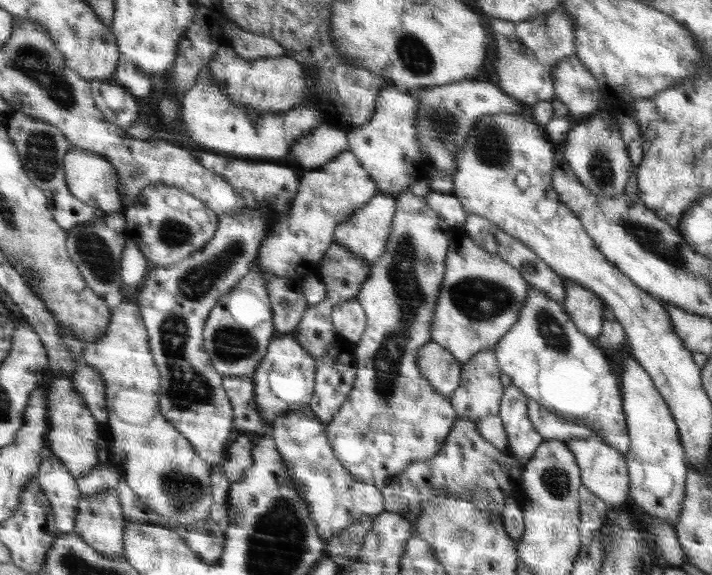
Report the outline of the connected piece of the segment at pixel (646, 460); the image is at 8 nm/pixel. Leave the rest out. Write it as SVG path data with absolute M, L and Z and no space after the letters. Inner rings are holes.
M632 356L623 363L624 373L620 376L620 386L624 395L629 438L632 440L632 448L628 452L632 483L630 496L646 514L676 527L685 504L689 472L688 455L681 442L680 428L676 419L672 418L670 407L654 387L652 378L641 363Z

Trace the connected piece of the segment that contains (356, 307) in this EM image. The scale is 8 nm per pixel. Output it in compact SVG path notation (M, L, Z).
M355 297L333 305L331 320L337 337L348 339L355 344L360 341L367 323L364 310Z

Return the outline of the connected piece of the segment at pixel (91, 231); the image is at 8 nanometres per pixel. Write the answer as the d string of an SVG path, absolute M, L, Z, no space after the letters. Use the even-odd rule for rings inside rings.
M101 211L100 215L104 213L104 218L92 222L92 224L80 224L74 226L68 231L68 252L78 270L80 270L81 278L84 279L86 284L89 284L92 290L96 291L98 296L105 298L106 294L114 294L114 292L121 292L124 289L124 284L121 280L121 258L127 246L124 240L124 216L122 212L105 212Z

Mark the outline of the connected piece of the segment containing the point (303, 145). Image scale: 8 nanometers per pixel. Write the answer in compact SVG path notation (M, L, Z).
M322 122L306 136L294 141L288 156L292 156L302 168L316 169L328 164L349 148L348 132Z

